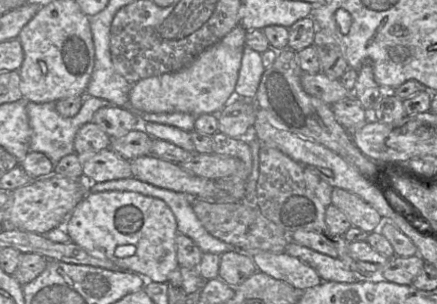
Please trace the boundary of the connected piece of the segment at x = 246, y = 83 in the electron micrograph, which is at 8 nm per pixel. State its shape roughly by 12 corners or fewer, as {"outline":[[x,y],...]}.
{"outline":[[246,46],[235,97],[254,101],[265,70]]}

